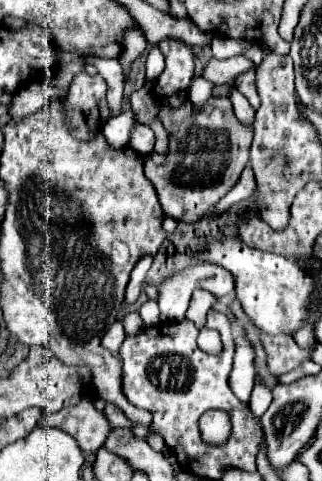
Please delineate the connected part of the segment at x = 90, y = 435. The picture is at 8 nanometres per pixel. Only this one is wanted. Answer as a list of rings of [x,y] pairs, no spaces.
[[[82,400],[78,404],[80,406],[68,406],[56,414],[44,416],[42,426],[60,428],[68,432],[78,440],[82,452],[94,454],[98,448],[104,446],[104,440],[110,434],[112,426],[104,418],[104,414],[94,408],[90,400]]]

